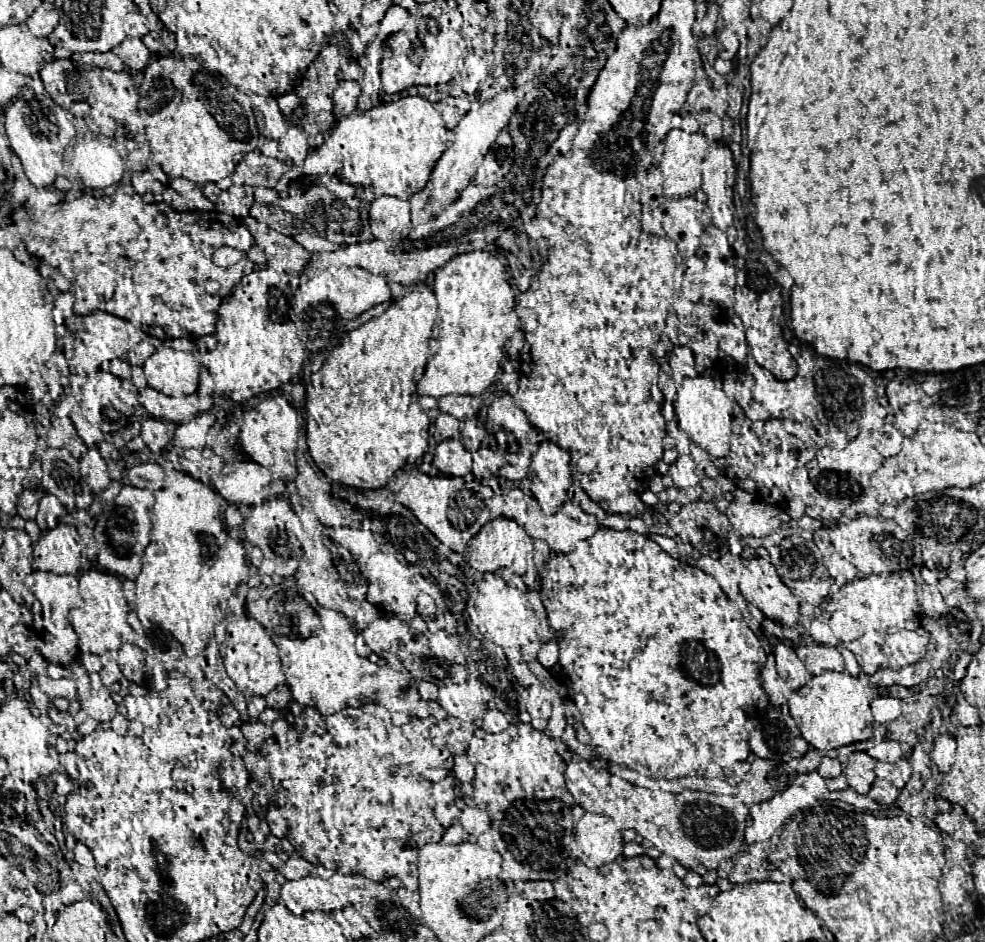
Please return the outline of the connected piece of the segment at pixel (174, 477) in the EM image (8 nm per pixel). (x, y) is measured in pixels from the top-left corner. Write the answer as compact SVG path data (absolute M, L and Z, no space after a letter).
M168 472L168 474L166 474L166 484L164 484L164 488L160 488L160 490L154 492L154 518L152 518L152 526L150 526L150 534L148 534L148 546L144 548L144 554L142 554L142 570L140 570L138 578L134 580L134 586L136 586L134 614L136 614L140 620L146 618L146 620L156 622L156 624L160 624L162 628L166 628L166 630L182 644L186 656L192 658L192 656L196 656L196 654L200 654L200 652L204 650L204 646L208 644L208 640L210 640L210 636L212 636L214 626L222 620L220 614L228 610L226 600L228 600L228 596L232 594L234 586L236 586L238 582L246 582L248 576L250 576L250 574L248 574L248 564L246 564L246 550L240 548L236 540L230 540L230 536L226 534L224 524L222 524L222 518L220 518L220 498L218 498L218 494L216 494L212 488L208 488L206 484L196 482L196 480L188 478L188 476L184 476L182 472Z

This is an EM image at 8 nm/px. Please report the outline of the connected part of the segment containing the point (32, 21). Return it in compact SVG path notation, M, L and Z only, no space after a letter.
M42 2L34 12L32 16L28 18L26 26L28 26L28 32L34 36L34 38L42 38L42 36L48 36L54 26L58 24L58 12L56 8L50 4L50 2Z

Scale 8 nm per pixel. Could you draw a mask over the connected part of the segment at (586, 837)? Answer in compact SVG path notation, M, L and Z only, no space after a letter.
M586 812L576 822L572 854L588 868L610 864L622 854L622 848L624 842L610 818Z

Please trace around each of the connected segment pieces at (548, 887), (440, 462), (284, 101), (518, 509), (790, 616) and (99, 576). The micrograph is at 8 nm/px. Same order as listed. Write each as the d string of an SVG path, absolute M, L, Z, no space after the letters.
M532 880L532 882L524 882L524 896L530 900L550 900L554 896L552 892L552 882L548 880Z
M444 440L436 444L432 464L444 476L462 478L470 470L470 452L464 450L460 440Z
M286 94L286 96L278 98L278 108L282 114L290 114L298 104L300 104L300 100L296 94Z
M510 490L510 492L504 496L504 502L506 502L506 512L502 514L502 518L506 518L506 520L518 524L518 528L522 528L522 532L526 532L526 536L530 536L532 540L542 540L542 542L546 542L552 552L560 552L560 554L572 552L574 546L576 546L576 542L590 538L590 536L598 530L598 526L600 526L600 522L598 522L592 514L582 512L582 510L576 508L572 502L566 502L566 504L560 508L560 512L556 512L556 514L552 514L552 516L546 516L546 514L540 510L538 502L532 500L532 498L528 498L528 496L524 496L520 490Z
M752 558L738 562L736 578L742 596L754 604L772 622L792 628L800 618L798 602L792 592L778 580L774 568L768 560Z
M84 572L78 576L78 590L84 600L84 608L72 608L68 614L70 626L78 638L80 652L84 654L104 654L104 652L116 652L122 644L136 644L136 632L126 624L128 616L128 602L120 590L120 584L114 576L106 572Z

